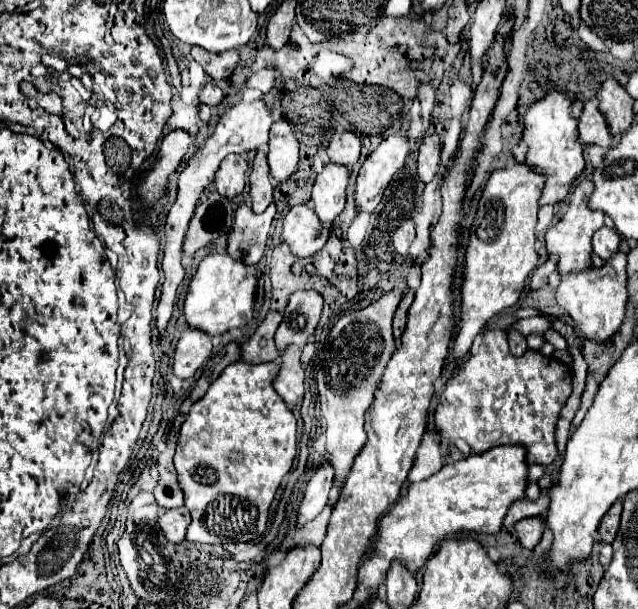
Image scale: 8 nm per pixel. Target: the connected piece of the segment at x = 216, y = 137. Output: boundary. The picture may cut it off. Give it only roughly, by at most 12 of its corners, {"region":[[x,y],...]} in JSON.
{"region":[[262,100],[228,108],[178,176],[166,216],[164,284],[156,328],[164,332],[178,286],[182,242],[194,208],[228,154],[268,142]]}

